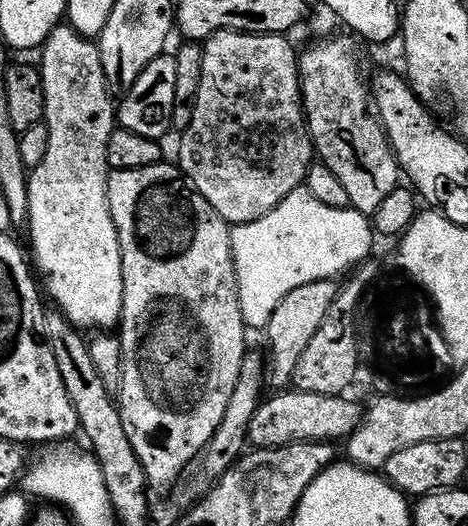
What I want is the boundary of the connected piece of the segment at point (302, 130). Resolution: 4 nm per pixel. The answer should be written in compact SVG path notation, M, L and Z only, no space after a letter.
M223 29L217 33L211 33L202 45L202 75L198 79L196 100L192 102L190 123L179 134L178 168L188 178L189 185L200 192L202 199L206 199L206 203L210 203L210 207L214 207L214 211L218 211L218 215L222 215L222 219L227 221L229 226L244 225L247 221L258 219L266 215L266 211L282 203L282 199L286 199L290 191L299 189L305 184L308 166L314 161L312 136L309 135L308 123L304 120L304 98L300 88L298 53L297 50L292 50L292 45L288 40L289 38L283 33L239 33L233 29Z

